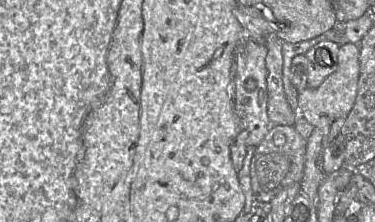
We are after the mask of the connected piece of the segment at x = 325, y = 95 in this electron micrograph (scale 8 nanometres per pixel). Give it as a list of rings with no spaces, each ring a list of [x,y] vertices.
[[[346,43],[340,45],[335,72],[329,75],[318,88],[305,88],[298,93],[299,112],[312,126],[319,126],[323,117],[328,117],[335,121],[338,118],[346,118],[348,116],[354,106],[358,91],[359,56],[359,44]]]

